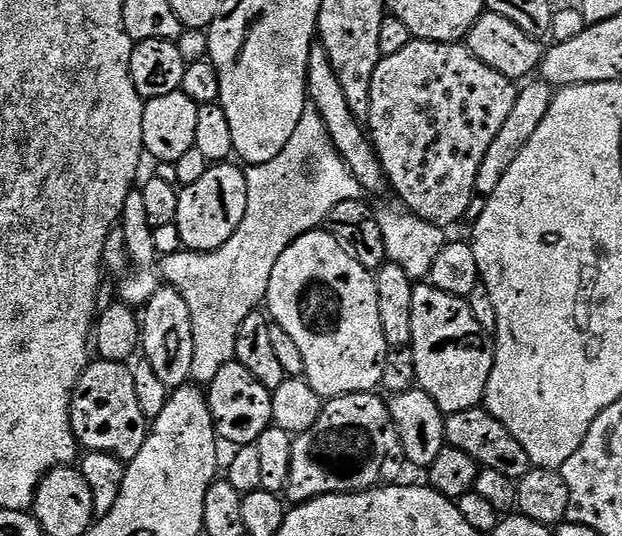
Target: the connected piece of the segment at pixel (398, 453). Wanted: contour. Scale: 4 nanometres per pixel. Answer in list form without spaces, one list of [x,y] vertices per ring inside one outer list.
[[[362,393],[360,395],[340,395],[338,399],[330,399],[322,406],[319,417],[315,421],[315,429],[311,429],[311,433],[305,431],[302,435],[294,438],[291,455],[295,455],[295,465],[291,465],[289,484],[284,489],[284,494],[287,496],[287,499],[289,495],[290,500],[288,499],[288,502],[290,504],[305,503],[309,499],[314,499],[317,495],[329,495],[329,489],[337,489],[337,481],[331,481],[333,475],[329,475],[321,467],[317,467],[313,463],[313,459],[311,459],[311,453],[309,453],[313,437],[319,435],[325,429],[351,429],[351,431],[355,431],[353,437],[359,437],[359,441],[361,441],[361,457],[365,457],[365,451],[369,453],[369,457],[363,461],[363,467],[357,473],[357,477],[353,477],[351,481],[345,481],[345,483],[339,481],[341,487],[343,485],[353,485],[353,491],[355,491],[355,485],[364,485],[368,489],[378,485],[393,485],[398,482],[397,474],[400,473],[401,467],[403,468],[405,454],[403,453],[403,445],[399,441],[399,433],[395,429],[393,418],[389,412],[389,404],[384,398],[381,400],[379,396],[381,395],[377,393]]]

